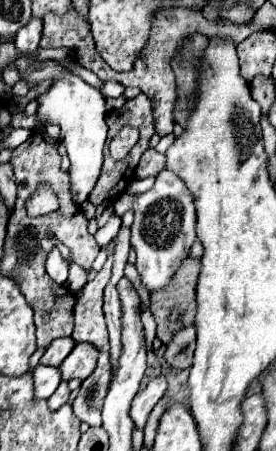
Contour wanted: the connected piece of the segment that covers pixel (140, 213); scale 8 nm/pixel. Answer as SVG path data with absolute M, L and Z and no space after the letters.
M164 169L150 191L134 197L124 193L114 203L114 209L118 215L124 215L126 209L134 211L130 247L136 251L136 269L148 291L162 289L172 279L180 263L188 257L188 251L196 241L194 199L190 191L180 181L180 177Z

